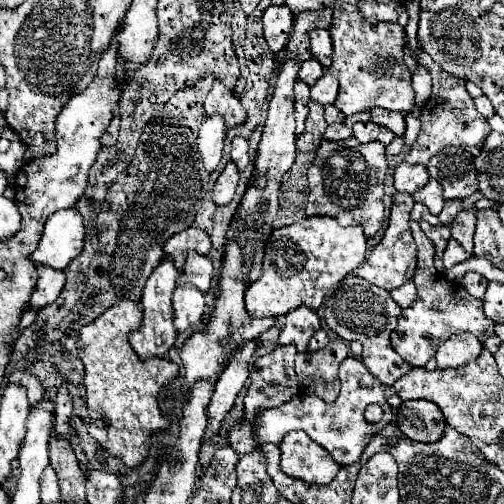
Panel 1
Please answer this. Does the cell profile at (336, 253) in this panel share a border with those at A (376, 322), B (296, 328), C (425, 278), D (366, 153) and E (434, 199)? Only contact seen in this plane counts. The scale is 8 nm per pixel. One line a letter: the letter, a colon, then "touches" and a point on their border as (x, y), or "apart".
A: touches (335, 285)
B: touches (300, 306)
C: apart
D: touches (339, 223)
E: apart

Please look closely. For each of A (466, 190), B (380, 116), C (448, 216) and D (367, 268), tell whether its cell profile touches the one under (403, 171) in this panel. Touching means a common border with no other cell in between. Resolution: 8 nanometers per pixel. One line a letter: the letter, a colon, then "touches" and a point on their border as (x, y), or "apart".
A: touches (427, 172)
B: apart
C: apart
D: touches (405, 192)

